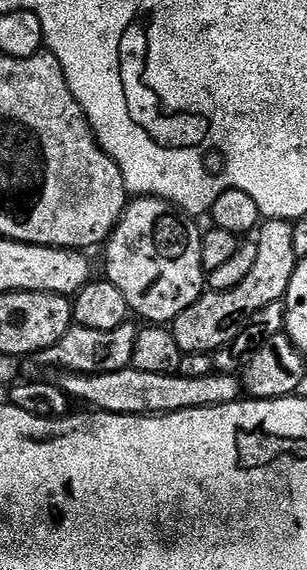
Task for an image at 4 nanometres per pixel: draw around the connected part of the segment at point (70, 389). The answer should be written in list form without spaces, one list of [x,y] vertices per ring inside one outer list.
[[[133,367],[118,372],[66,372],[60,373],[55,382],[74,401],[82,400],[82,405],[99,412],[113,412],[116,416],[160,416],[167,412],[182,412],[192,408],[214,408],[220,404],[234,404],[242,399],[243,384],[236,375],[214,374],[207,378],[187,378],[183,375],[168,376],[167,374],[143,374],[143,370]]]

